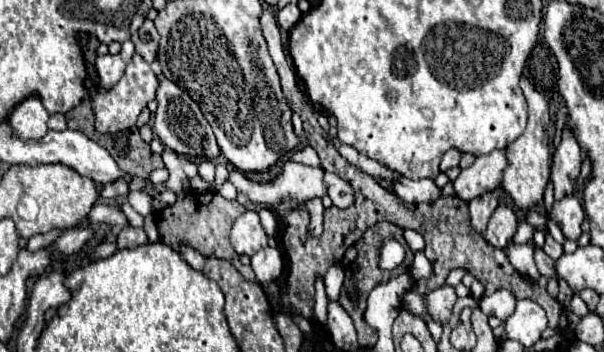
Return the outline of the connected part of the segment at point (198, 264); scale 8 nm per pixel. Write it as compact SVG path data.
M182 246L182 256L184 256L184 260L194 268L194 270L202 270L204 268L204 262L206 262L206 258L202 256L202 254L198 254L196 250L192 250L192 248L188 248L188 246Z

